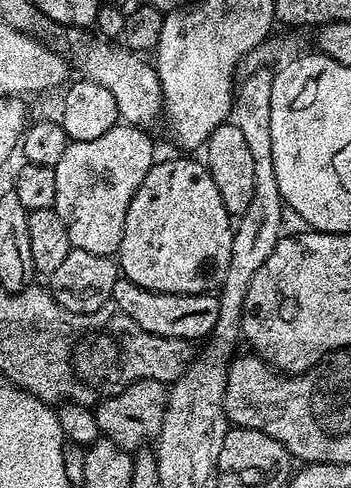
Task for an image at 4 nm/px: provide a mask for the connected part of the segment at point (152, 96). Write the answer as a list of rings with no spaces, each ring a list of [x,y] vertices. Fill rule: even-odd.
[[[69,29],[64,32],[64,35],[69,42],[67,59],[75,68],[76,74],[80,78],[95,81],[103,85],[103,89],[110,91],[111,97],[115,97],[118,116],[128,126],[149,129],[156,119],[158,122],[163,111],[163,100],[161,82],[157,77],[156,66],[152,62],[144,63],[141,60],[144,58],[134,57],[124,46],[98,37],[85,29]]]

